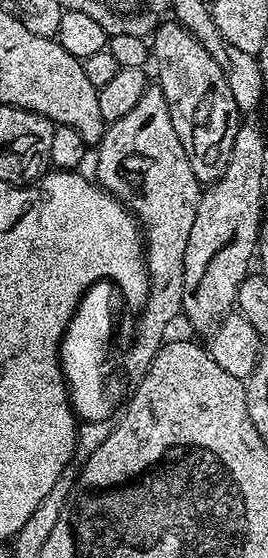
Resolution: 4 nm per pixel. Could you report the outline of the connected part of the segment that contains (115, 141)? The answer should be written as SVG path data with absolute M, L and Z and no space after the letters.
M159 85L148 86L126 117L107 124L95 148L94 159L95 155L95 182L132 212L142 228L144 258L148 261L148 299L139 308L140 320L124 355L124 367L122 363L127 382L135 385L146 377L150 361L154 361L158 349L164 346L168 326L181 318L186 241L190 241L190 229L198 214L202 185L194 177L194 169L190 169L190 157L186 157L178 133L174 133L174 121Z

